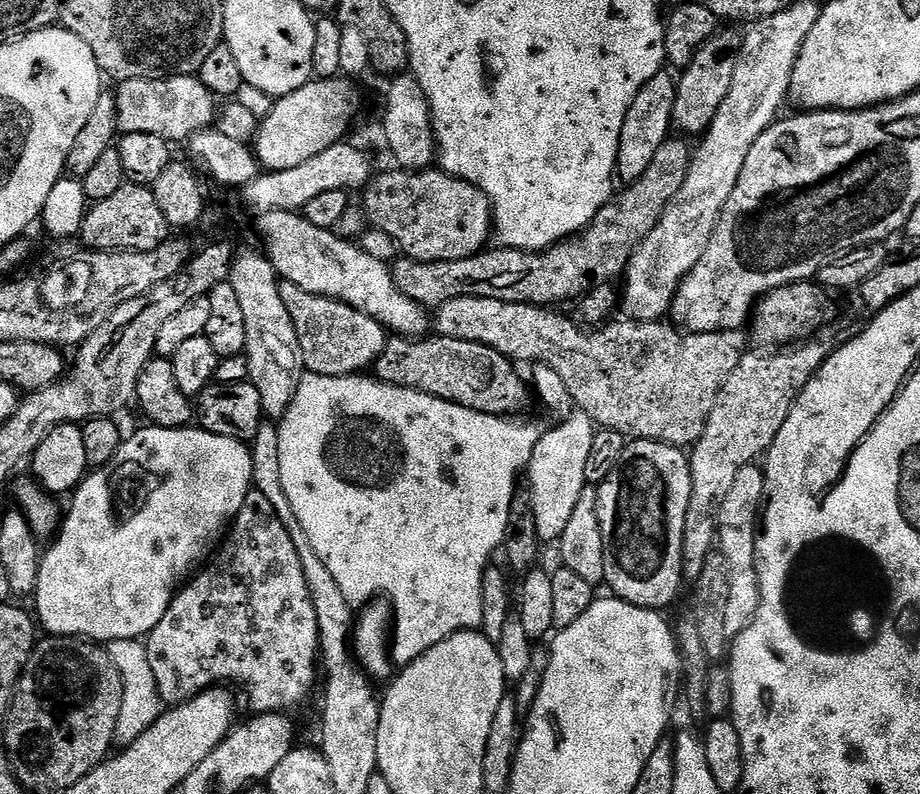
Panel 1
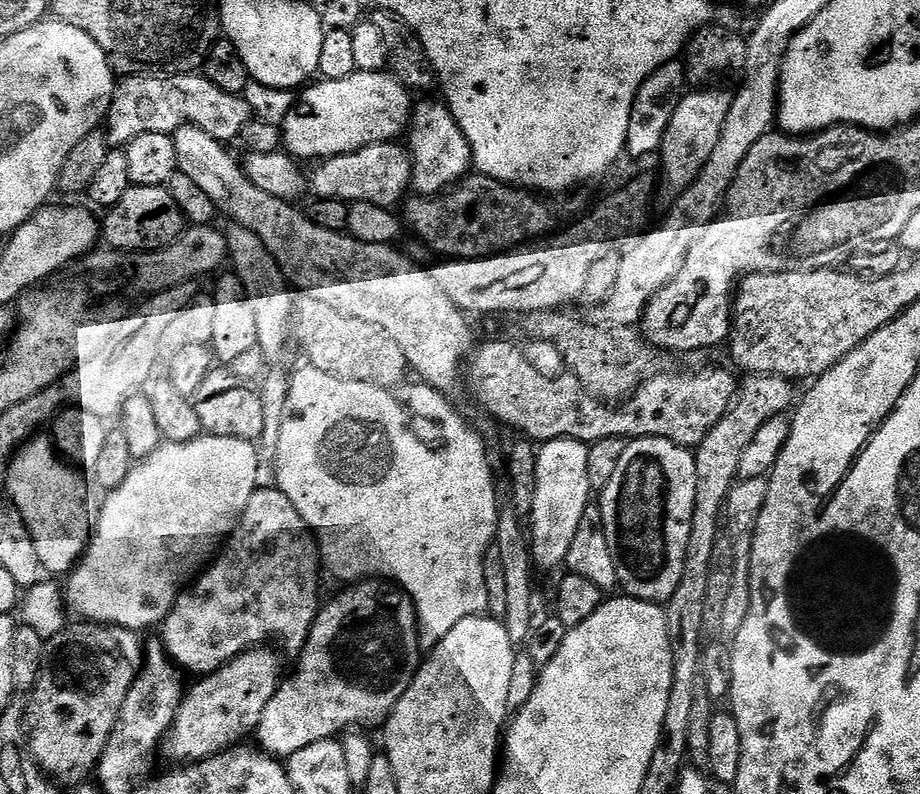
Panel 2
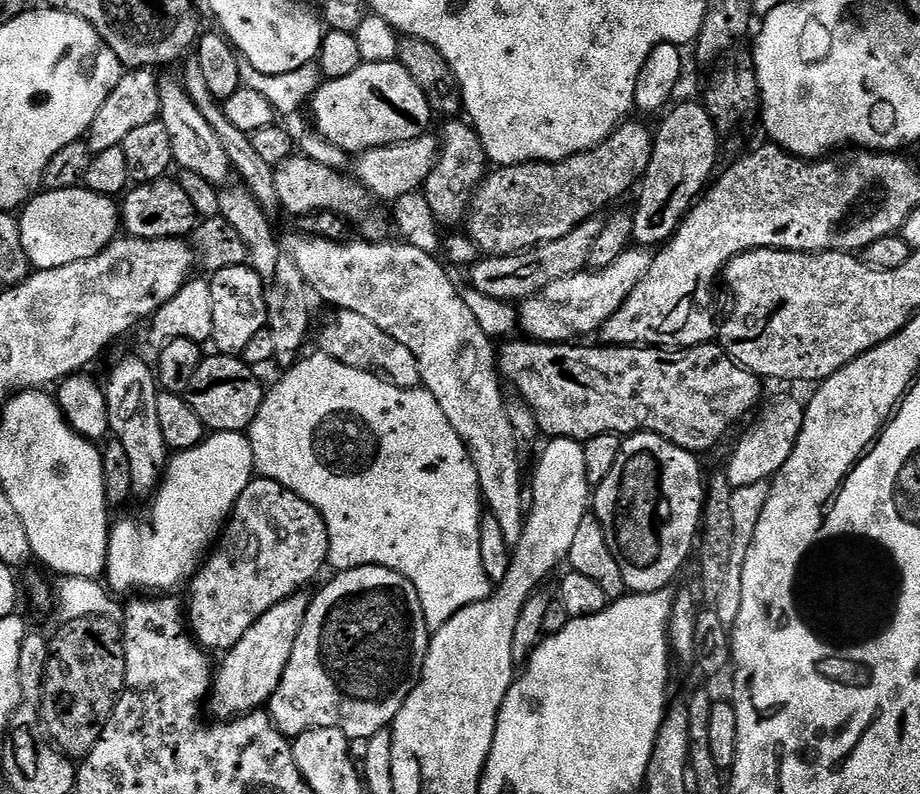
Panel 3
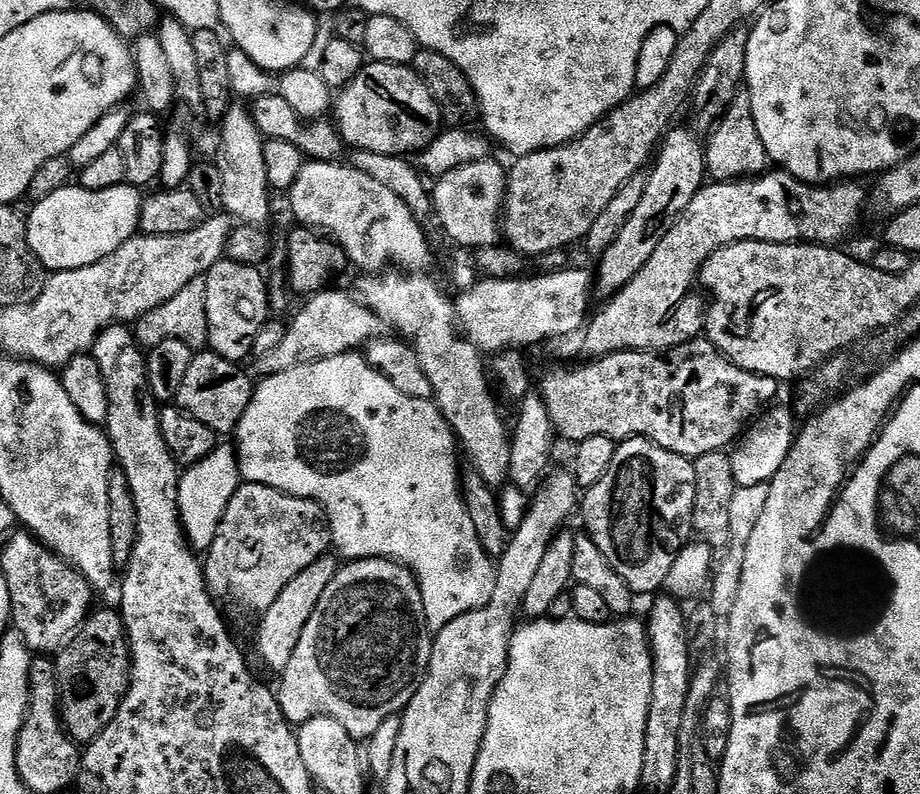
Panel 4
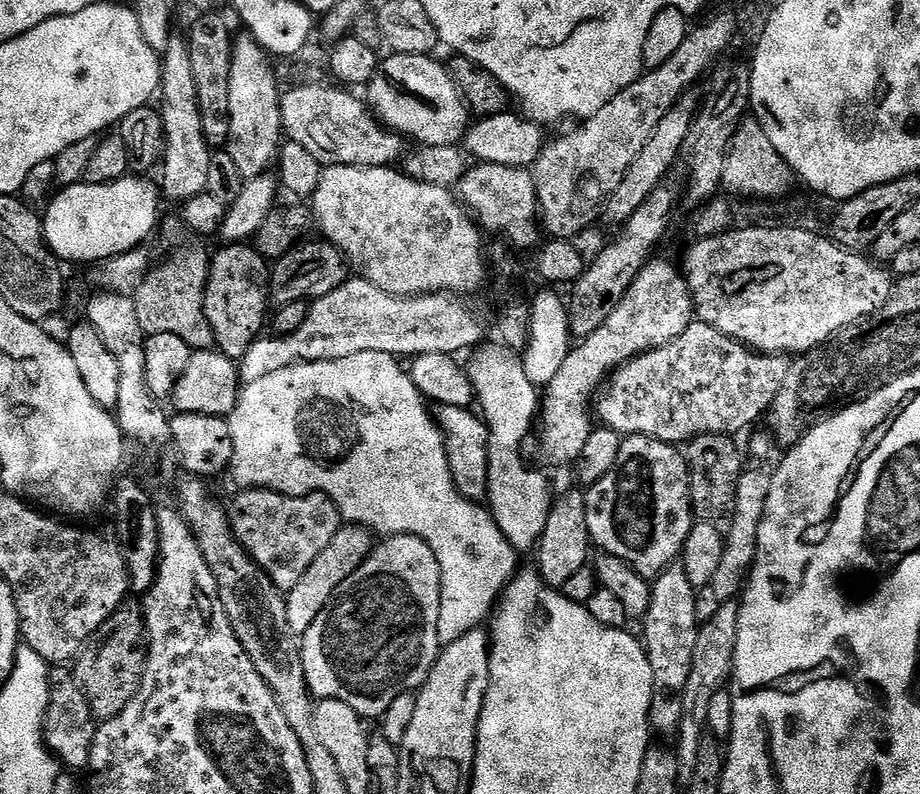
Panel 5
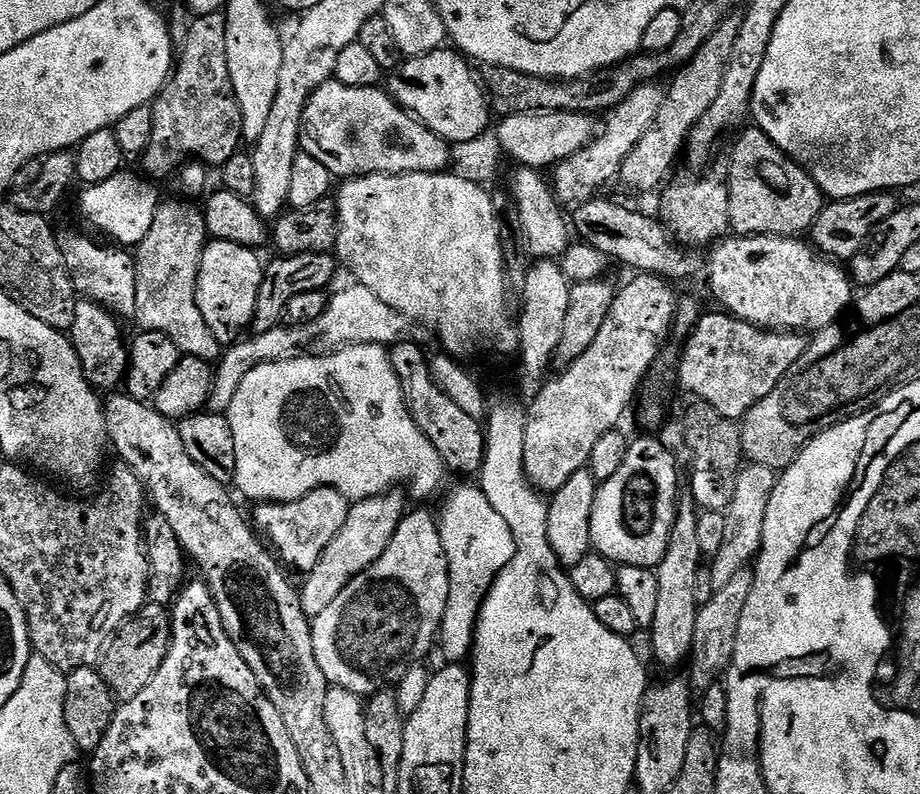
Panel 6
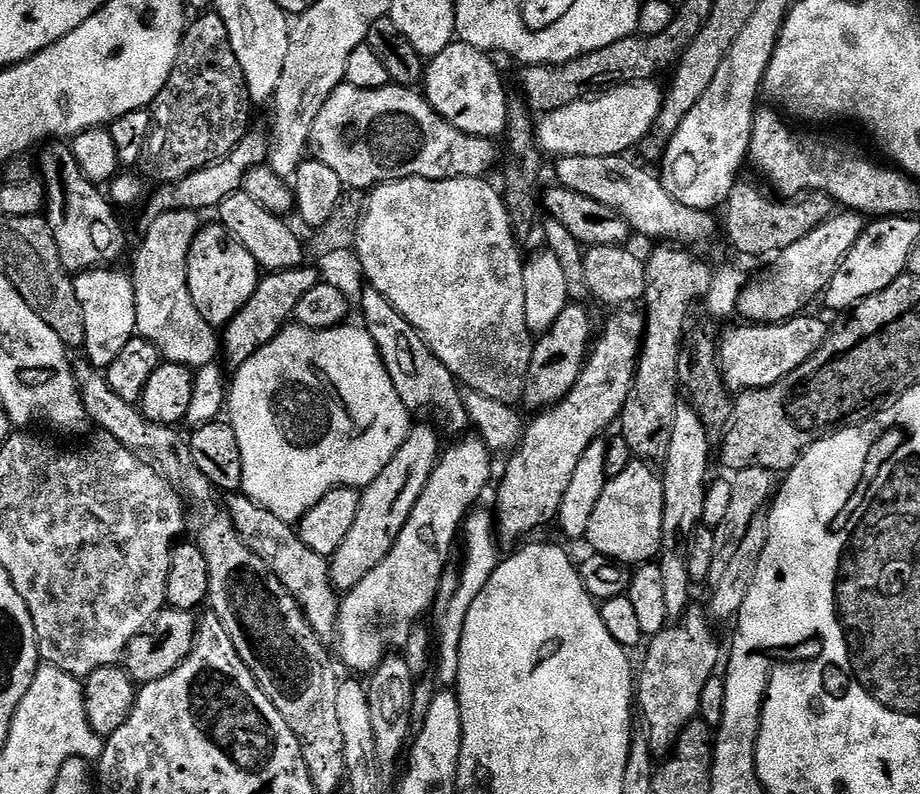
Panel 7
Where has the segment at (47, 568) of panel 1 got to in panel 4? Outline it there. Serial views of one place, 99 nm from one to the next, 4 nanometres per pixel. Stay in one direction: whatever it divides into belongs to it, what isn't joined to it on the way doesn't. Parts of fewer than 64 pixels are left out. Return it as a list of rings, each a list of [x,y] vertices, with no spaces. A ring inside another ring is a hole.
[[[217,446],[206,458],[191,465],[180,477],[180,516],[184,523],[184,535],[196,550],[207,550],[218,534],[218,526],[230,506],[230,498],[242,483],[240,457],[237,449]]]

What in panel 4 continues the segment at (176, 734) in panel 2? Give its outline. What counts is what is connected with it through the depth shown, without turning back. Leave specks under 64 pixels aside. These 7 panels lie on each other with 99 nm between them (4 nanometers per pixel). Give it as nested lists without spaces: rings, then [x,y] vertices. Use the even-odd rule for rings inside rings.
[[[326,554],[318,558],[318,562],[306,566],[306,570],[302,570],[302,574],[298,574],[298,578],[294,578],[294,582],[290,582],[290,586],[286,586],[286,590],[282,590],[278,598],[274,598],[274,606],[270,606],[259,617],[260,629],[256,632],[256,652],[264,659],[265,666],[273,668],[276,674],[283,673],[290,658],[294,658],[294,646],[298,646],[298,638],[302,638],[302,630],[306,630],[310,614],[314,614],[322,594],[326,594],[326,586],[334,582],[338,571],[335,559],[337,560],[335,555]]]

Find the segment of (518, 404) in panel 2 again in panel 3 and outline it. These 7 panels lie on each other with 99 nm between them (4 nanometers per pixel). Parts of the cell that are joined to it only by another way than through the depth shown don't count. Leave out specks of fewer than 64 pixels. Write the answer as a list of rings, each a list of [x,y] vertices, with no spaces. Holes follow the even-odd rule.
[[[513,339],[511,342],[504,342],[498,348],[498,372],[505,385],[513,384],[515,395],[521,396],[534,410],[534,418],[538,422],[541,433],[545,437],[568,439],[570,441],[586,441],[594,438],[598,434],[614,432],[617,434],[635,434],[637,432],[653,432],[662,438],[666,438],[671,444],[676,444],[682,450],[693,454],[708,452],[748,411],[761,403],[760,396],[761,377],[754,375],[748,368],[743,368],[735,360],[730,359],[728,353],[720,347],[719,343],[709,342],[699,344],[693,348],[681,348],[679,350],[669,350],[666,348],[654,348],[651,346],[599,346],[600,348],[583,348],[580,342],[565,342],[563,344],[542,344],[539,342],[529,342],[527,339]]]

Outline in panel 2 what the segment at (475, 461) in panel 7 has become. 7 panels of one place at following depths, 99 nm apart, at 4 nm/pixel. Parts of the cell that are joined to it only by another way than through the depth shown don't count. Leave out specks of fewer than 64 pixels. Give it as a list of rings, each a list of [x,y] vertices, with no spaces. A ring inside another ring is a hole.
[[[364,578],[345,588],[348,589],[346,589],[345,592],[338,593],[329,604],[327,601],[327,603],[321,607],[320,611],[317,612],[316,620],[312,624],[312,629],[308,634],[308,641],[304,643],[304,648],[298,653],[300,665],[297,666],[296,673],[294,673],[289,680],[287,677],[287,679],[281,683],[280,687],[276,689],[274,698],[270,698],[270,702],[266,706],[266,710],[260,719],[260,725],[256,728],[254,736],[255,739],[260,739],[260,741],[258,741],[259,747],[277,758],[292,756],[298,750],[302,750],[302,746],[310,746],[318,740],[331,740],[337,734],[343,733],[345,730],[355,729],[357,727],[355,724],[383,725],[385,721],[387,721],[389,714],[394,710],[394,706],[402,698],[402,694],[406,694],[410,682],[415,678],[416,672],[420,669],[422,663],[420,627],[416,621],[416,607],[414,606],[414,602],[408,597],[407,592],[405,592],[399,584],[389,582],[384,578]],[[348,656],[356,656],[356,664]]]

